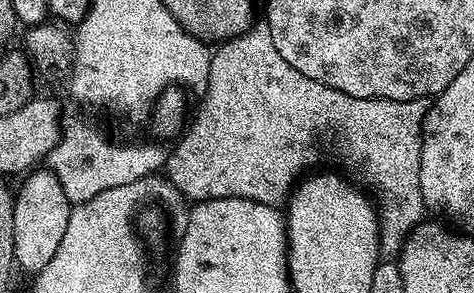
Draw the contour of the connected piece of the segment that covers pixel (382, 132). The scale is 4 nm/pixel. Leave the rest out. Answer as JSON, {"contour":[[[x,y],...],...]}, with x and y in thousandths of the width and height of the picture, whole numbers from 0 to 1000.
{"contour":[[[546,68],[527,89],[523,106],[515,106],[502,126],[489,126],[483,140],[470,140],[443,184],[443,253],[430,294],[435,334],[426,345],[426,362],[418,372],[418,389],[409,399],[409,416],[390,430],[388,451],[373,471],[369,509],[357,512],[350,560],[346,567],[346,601],[350,614],[376,642],[395,689],[416,693],[420,686],[445,686],[466,672],[513,672],[532,679],[540,693],[557,693],[580,706],[593,703],[610,676],[624,621],[639,601],[641,584],[652,580],[662,546],[671,536],[671,481],[679,481],[688,464],[705,468],[705,509],[730,546],[730,563],[738,577],[749,577],[785,642],[797,655],[793,669],[793,710],[802,730],[802,805],[797,816],[797,857],[808,881],[831,884],[848,857],[848,826],[865,799],[876,771],[890,765],[895,730],[901,724],[899,696],[886,652],[886,515],[890,512],[890,410],[899,399],[899,382],[911,355],[909,334],[888,331],[876,345],[829,345],[827,338],[802,338],[800,331],[778,331],[759,338],[757,331],[736,331],[684,283],[667,283],[667,270],[650,270],[650,256],[633,256],[616,215],[608,215],[597,191],[582,174],[582,157],[574,147],[574,109],[568,102],[568,78]]]}

